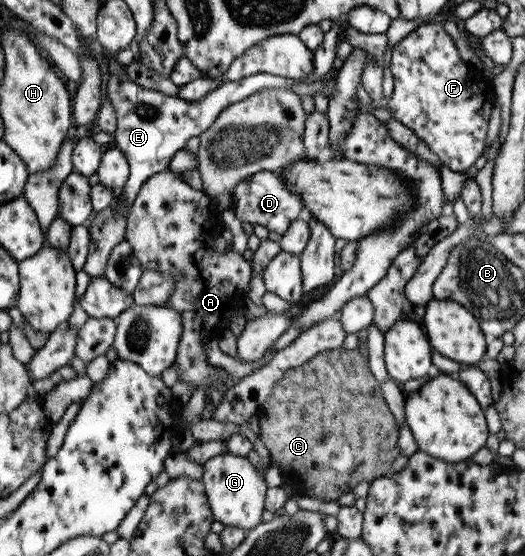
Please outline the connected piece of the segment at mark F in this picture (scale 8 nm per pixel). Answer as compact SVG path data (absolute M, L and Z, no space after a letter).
M427 22L413 29L392 46L390 57L389 70L393 78L393 90L387 105L393 114L392 118L412 130L449 170L459 173L472 170L475 159L484 154L487 120L494 102L491 81L483 76L483 71L465 66L458 56L453 40L439 23Z

